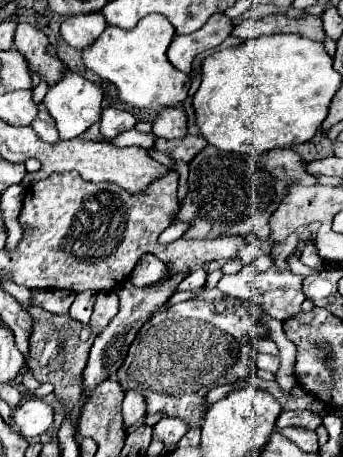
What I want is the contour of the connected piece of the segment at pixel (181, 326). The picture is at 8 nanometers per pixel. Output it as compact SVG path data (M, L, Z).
M187 300L163 308L143 326L131 344L117 372L121 386L125 390L137 390L147 398L147 414L165 412L167 416L185 418L191 428L197 428L205 412L205 392L251 374L251 338L255 334L267 336L267 328L251 320L247 306L251 304L243 302L217 314L213 302Z

